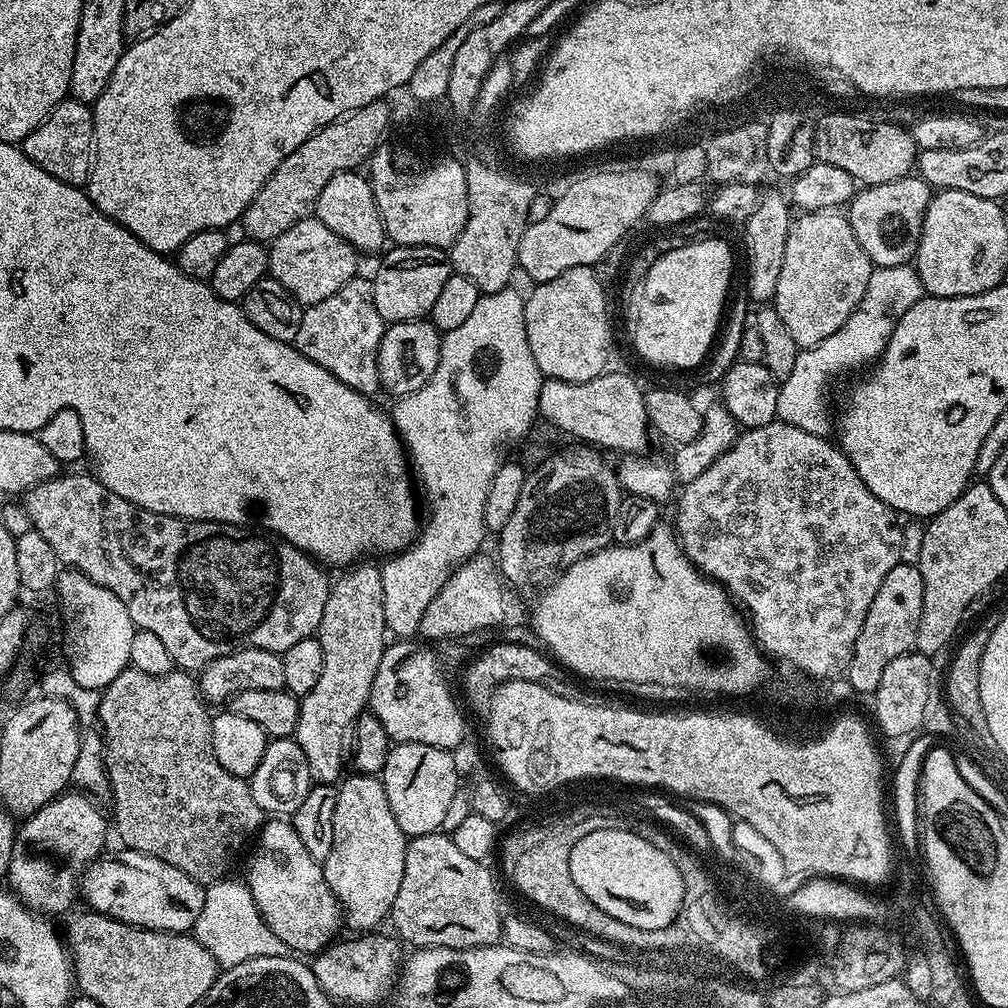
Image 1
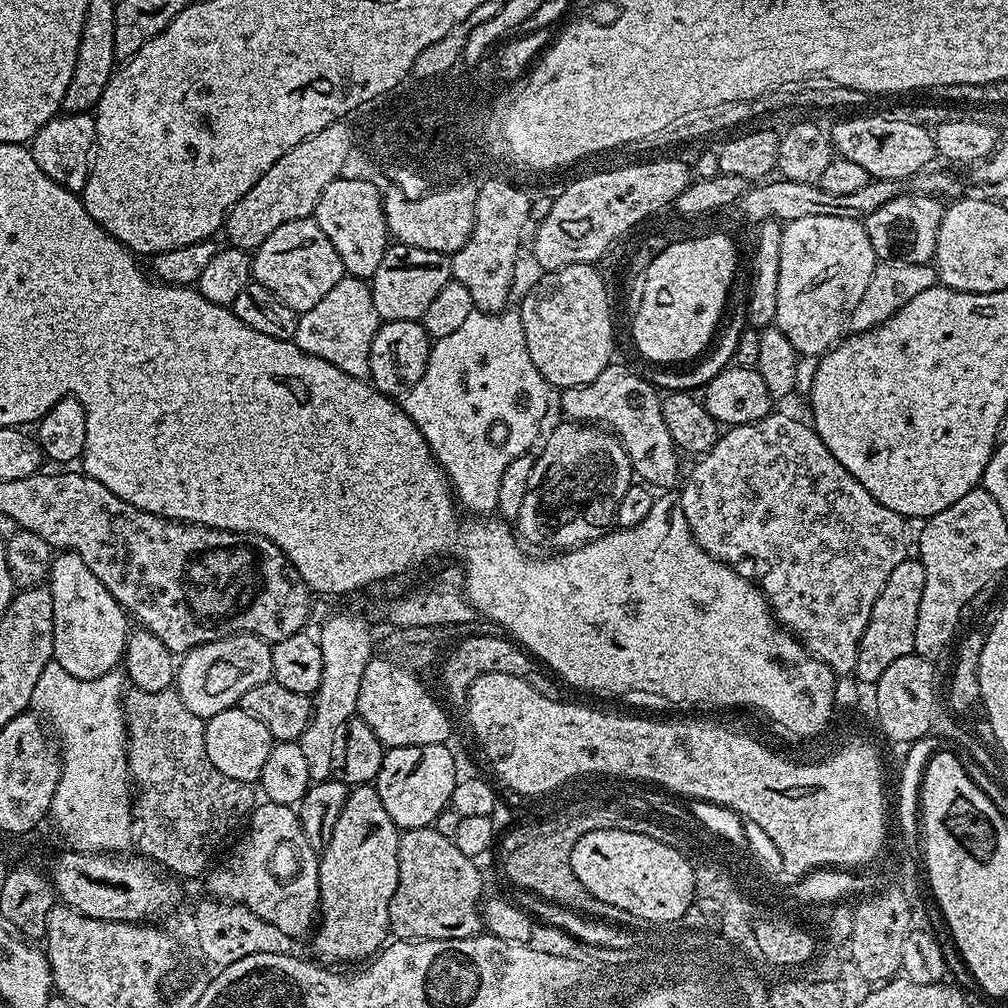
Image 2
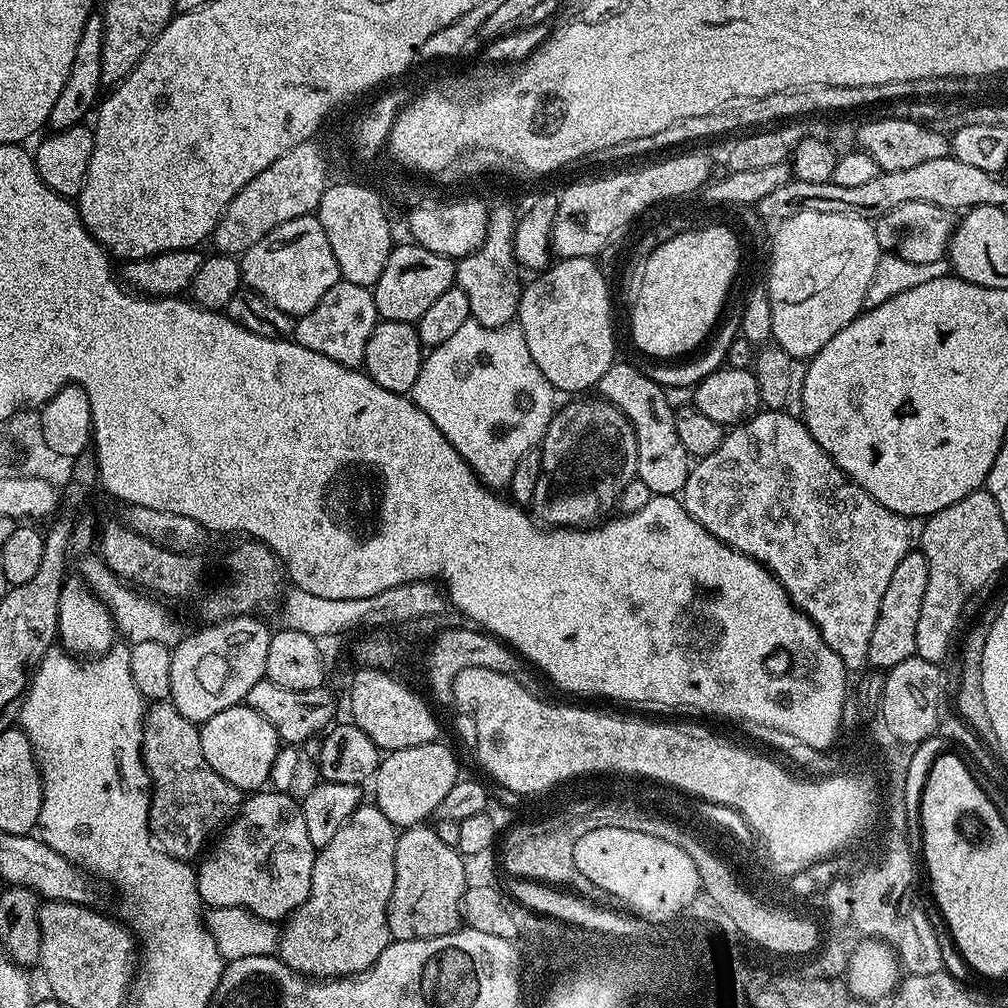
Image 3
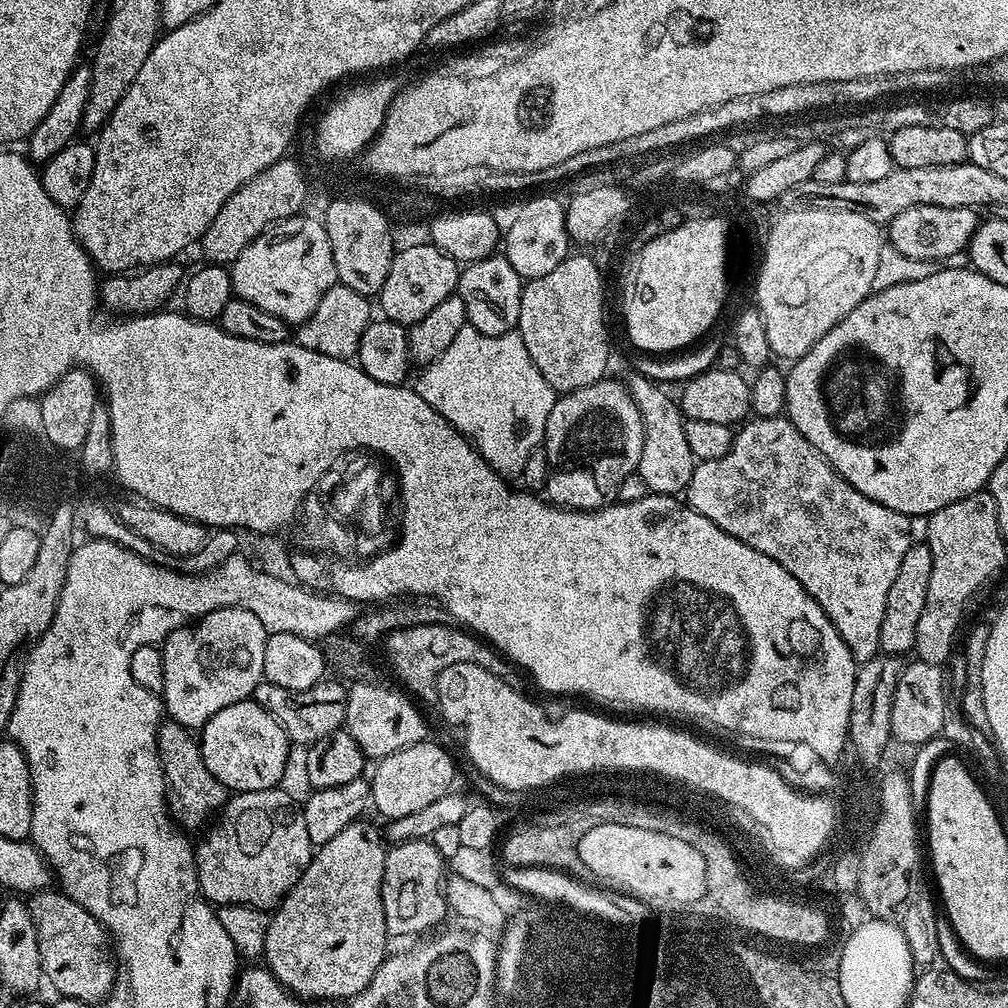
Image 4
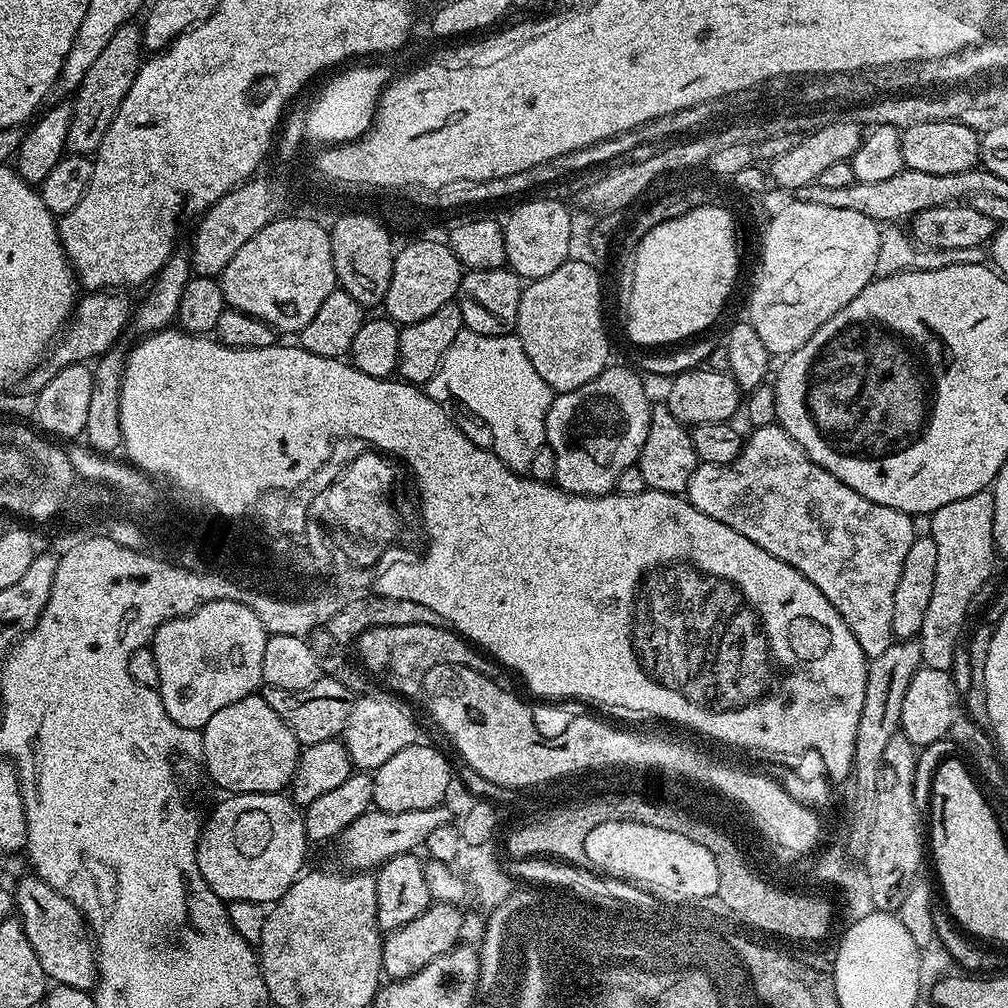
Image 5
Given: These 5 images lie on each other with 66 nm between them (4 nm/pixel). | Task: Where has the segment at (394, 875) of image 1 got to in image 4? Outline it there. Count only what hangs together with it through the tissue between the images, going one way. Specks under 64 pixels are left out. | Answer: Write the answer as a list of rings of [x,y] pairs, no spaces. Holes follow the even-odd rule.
[[[364,818],[354,821],[350,826],[346,826],[346,830],[342,830],[342,834],[334,834],[334,838],[330,838],[330,842],[319,845],[313,851],[312,861],[306,866],[306,870],[300,876],[300,880],[288,892],[288,895],[279,904],[275,905],[268,921],[265,946],[262,953],[263,963],[268,971],[274,974],[274,978],[279,984],[284,985],[293,996],[298,996],[302,1000],[309,1002],[325,1000],[325,1002],[331,1002],[334,1000],[348,1000],[351,996],[357,996],[359,992],[366,990],[366,986],[370,986],[378,966],[382,966],[382,962],[389,955],[388,943],[390,943],[390,937],[386,930],[386,914],[384,913],[384,863],[387,860],[386,840],[382,835],[381,829],[379,832],[374,825],[367,824],[366,821],[367,819]]]

